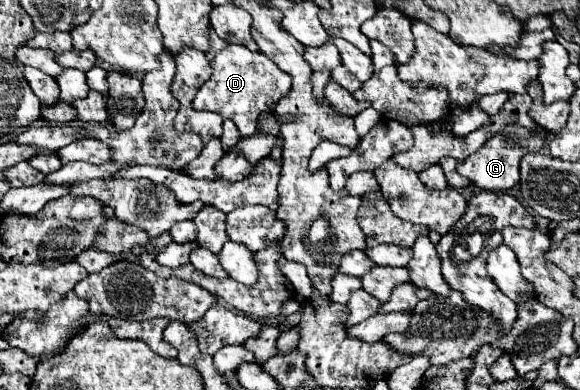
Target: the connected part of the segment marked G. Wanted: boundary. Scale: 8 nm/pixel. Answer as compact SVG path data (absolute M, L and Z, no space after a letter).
M518 124L514 126L506 126L502 130L512 130L508 134L494 134L478 152L470 154L470 158L466 158L460 166L458 166L458 174L462 174L464 178L468 178L474 186L478 186L480 190L490 190L490 192L506 192L510 188L514 188L520 180L520 160L524 154L528 152L536 152L544 146L544 138L546 132L530 132Z

